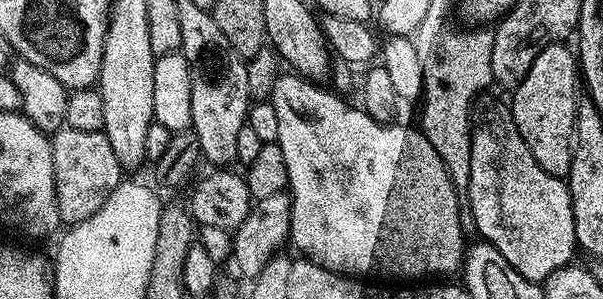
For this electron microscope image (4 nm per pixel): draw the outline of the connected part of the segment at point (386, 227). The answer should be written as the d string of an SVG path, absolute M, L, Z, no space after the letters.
M280 74L268 95L268 101L276 110L279 127L277 144L284 153L284 166L288 170L288 195L290 197L290 238L289 243L299 248L305 259L351 278L370 278L374 276L382 282L410 282L413 276L434 276L430 278L450 278L454 271L464 264L464 253L468 243L464 237L464 229L460 226L460 210L458 209L458 191L454 188L452 178L440 158L436 154L432 142L417 127L405 128L401 122L381 124L376 122L361 107L349 108L337 91L325 92L322 86L311 82L297 74Z

